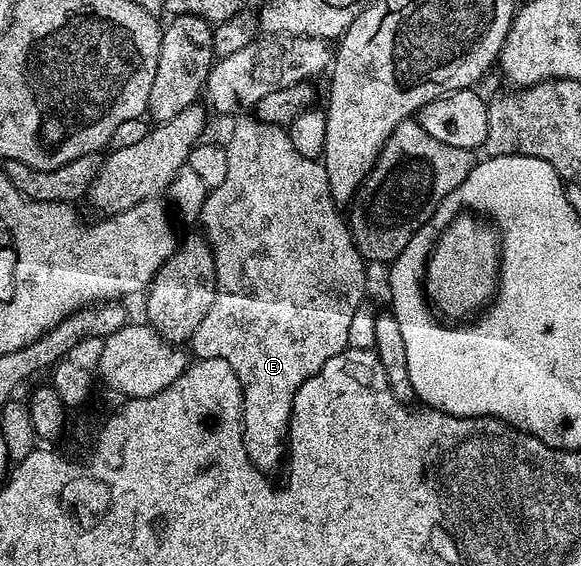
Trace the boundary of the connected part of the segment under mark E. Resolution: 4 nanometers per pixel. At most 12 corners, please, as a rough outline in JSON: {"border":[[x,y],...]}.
{"border":[[254,116],[201,230],[189,350],[280,469],[301,384],[348,349],[369,266],[322,161]]}

